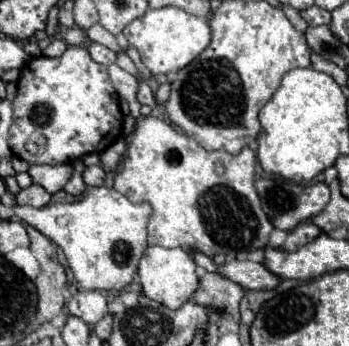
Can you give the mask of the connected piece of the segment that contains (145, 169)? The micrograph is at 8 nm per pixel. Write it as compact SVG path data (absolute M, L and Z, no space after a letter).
M117 64L109 66L111 82L121 98L129 102L131 114L135 116L137 124L127 148L127 156L115 176L115 188L129 198L133 204L147 202L153 208L153 216L149 220L149 244L157 244L163 248L183 248L191 252L193 248L199 248L205 256L213 258L215 254L239 254L239 252L251 252L265 248L269 242L269 234L273 232L273 224L265 218L265 212L261 210L261 202L255 190L255 152L251 148L243 148L239 154L227 154L227 152L209 152L203 146L199 146L193 138L179 132L171 124L159 120L159 118L143 118L139 114L139 80L125 70L121 70Z

